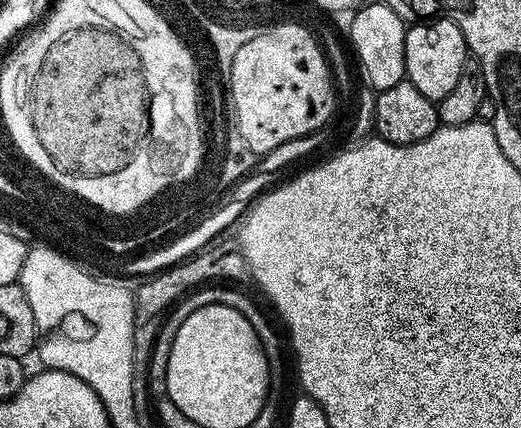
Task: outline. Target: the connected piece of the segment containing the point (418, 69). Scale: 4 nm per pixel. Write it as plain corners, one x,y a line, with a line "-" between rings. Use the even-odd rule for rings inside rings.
428,18
416,22
404,33
404,75
426,98
439,102
458,86
458,78
466,70
464,59
469,59
468,47
464,44
462,30
453,20

